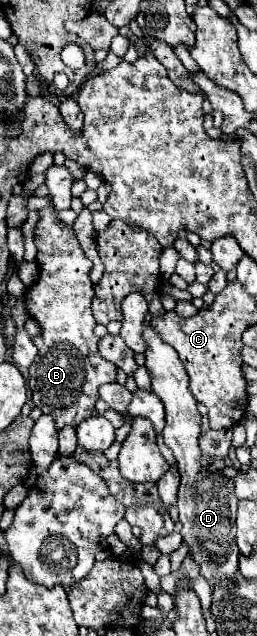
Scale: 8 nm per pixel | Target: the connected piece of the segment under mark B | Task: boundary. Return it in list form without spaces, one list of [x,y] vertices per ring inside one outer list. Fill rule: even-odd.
[[[53,208],[39,210],[39,222],[35,228],[35,246],[37,246],[37,266],[39,266],[39,276],[35,284],[27,290],[27,312],[31,318],[35,318],[41,326],[41,336],[33,338],[35,346],[39,348],[39,356],[33,360],[29,366],[29,388],[33,394],[33,404],[43,410],[43,414],[55,416],[55,426],[57,430],[63,428],[65,424],[77,426],[81,420],[91,418],[97,414],[95,402],[99,400],[97,388],[103,382],[115,382],[115,364],[101,358],[97,350],[99,338],[95,336],[95,318],[91,314],[91,300],[93,300],[93,284],[89,280],[89,270],[91,270],[91,260],[85,258],[75,232],[71,226],[65,226]]]

